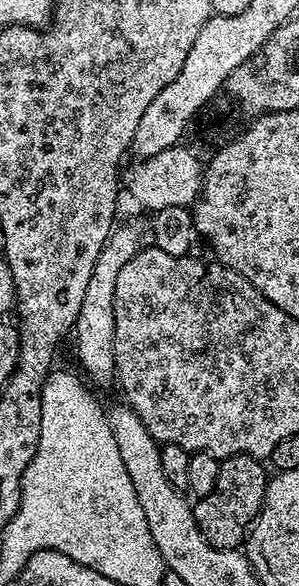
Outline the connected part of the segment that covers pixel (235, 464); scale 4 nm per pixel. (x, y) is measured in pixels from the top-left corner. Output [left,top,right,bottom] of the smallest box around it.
[192,455,269,549]

